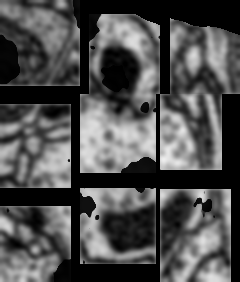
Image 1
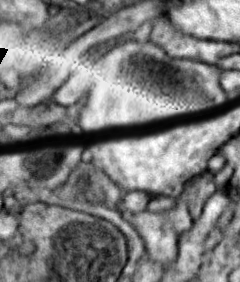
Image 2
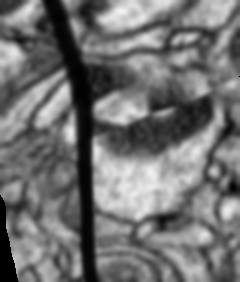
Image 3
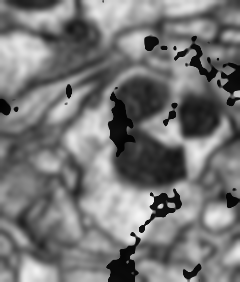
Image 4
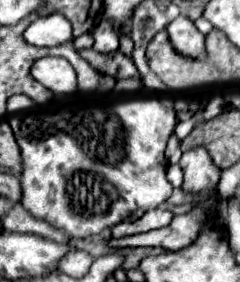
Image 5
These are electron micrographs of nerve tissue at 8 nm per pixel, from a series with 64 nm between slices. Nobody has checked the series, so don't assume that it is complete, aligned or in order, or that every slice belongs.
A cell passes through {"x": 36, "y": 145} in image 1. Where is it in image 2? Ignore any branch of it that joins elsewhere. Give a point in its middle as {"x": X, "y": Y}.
{"x": 137, "y": 201}

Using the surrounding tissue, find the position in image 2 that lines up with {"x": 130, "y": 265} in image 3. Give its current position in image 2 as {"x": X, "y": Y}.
{"x": 108, "y": 234}

